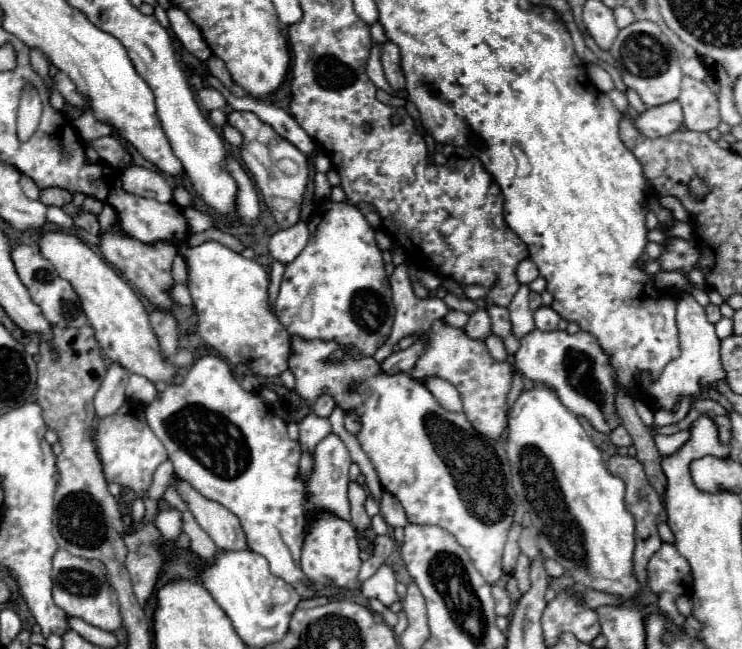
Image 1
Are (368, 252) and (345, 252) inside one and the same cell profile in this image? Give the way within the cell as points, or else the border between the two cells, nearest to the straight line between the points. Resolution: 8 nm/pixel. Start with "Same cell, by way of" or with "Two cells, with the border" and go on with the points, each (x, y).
Same cell, by way of (357, 254)

